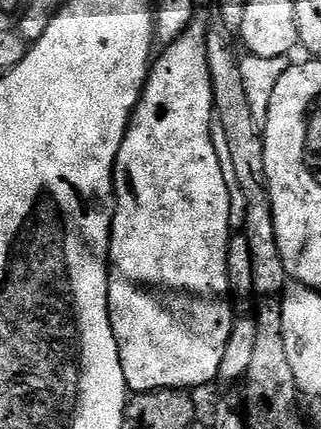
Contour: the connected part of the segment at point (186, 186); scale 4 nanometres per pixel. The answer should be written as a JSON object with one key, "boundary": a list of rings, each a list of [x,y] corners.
{"boundary":[[[192,19],[177,41],[158,52],[115,162],[109,313],[121,369],[131,393],[166,387],[192,389],[216,382],[225,345],[229,345],[233,322],[233,303],[227,290],[227,243],[233,234],[229,225],[229,185],[225,185],[221,161],[217,149],[213,149],[211,125],[217,112],[207,60],[209,27],[201,19]]]}

